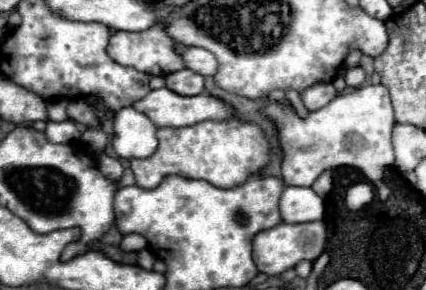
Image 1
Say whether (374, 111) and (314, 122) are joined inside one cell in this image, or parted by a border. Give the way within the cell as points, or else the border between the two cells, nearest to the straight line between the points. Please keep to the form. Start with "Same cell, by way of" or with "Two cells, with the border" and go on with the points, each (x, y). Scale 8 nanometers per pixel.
Same cell, by way of (343, 124)

